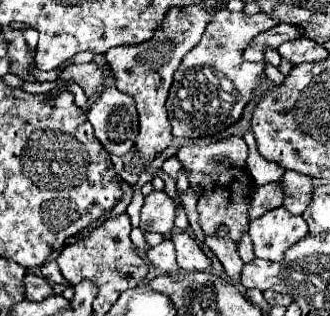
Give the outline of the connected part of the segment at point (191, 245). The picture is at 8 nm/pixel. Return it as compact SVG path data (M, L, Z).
M173 232L171 240L177 250L177 264L187 272L203 272L209 268L211 260L199 248L189 232Z

